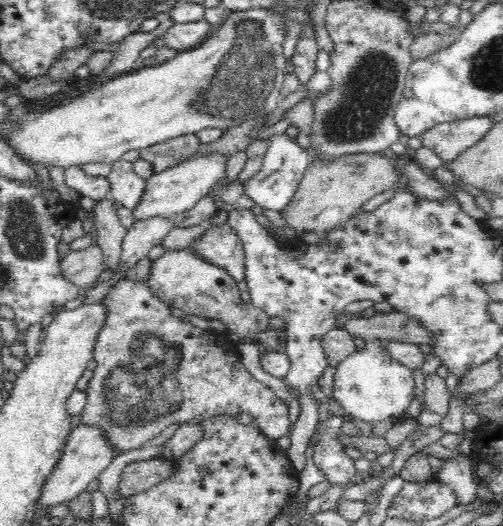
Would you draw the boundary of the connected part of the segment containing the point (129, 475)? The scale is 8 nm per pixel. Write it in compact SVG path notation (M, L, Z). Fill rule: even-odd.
M163 457L128 463L120 477L118 493L124 498L143 493L163 481L173 471L175 461Z

